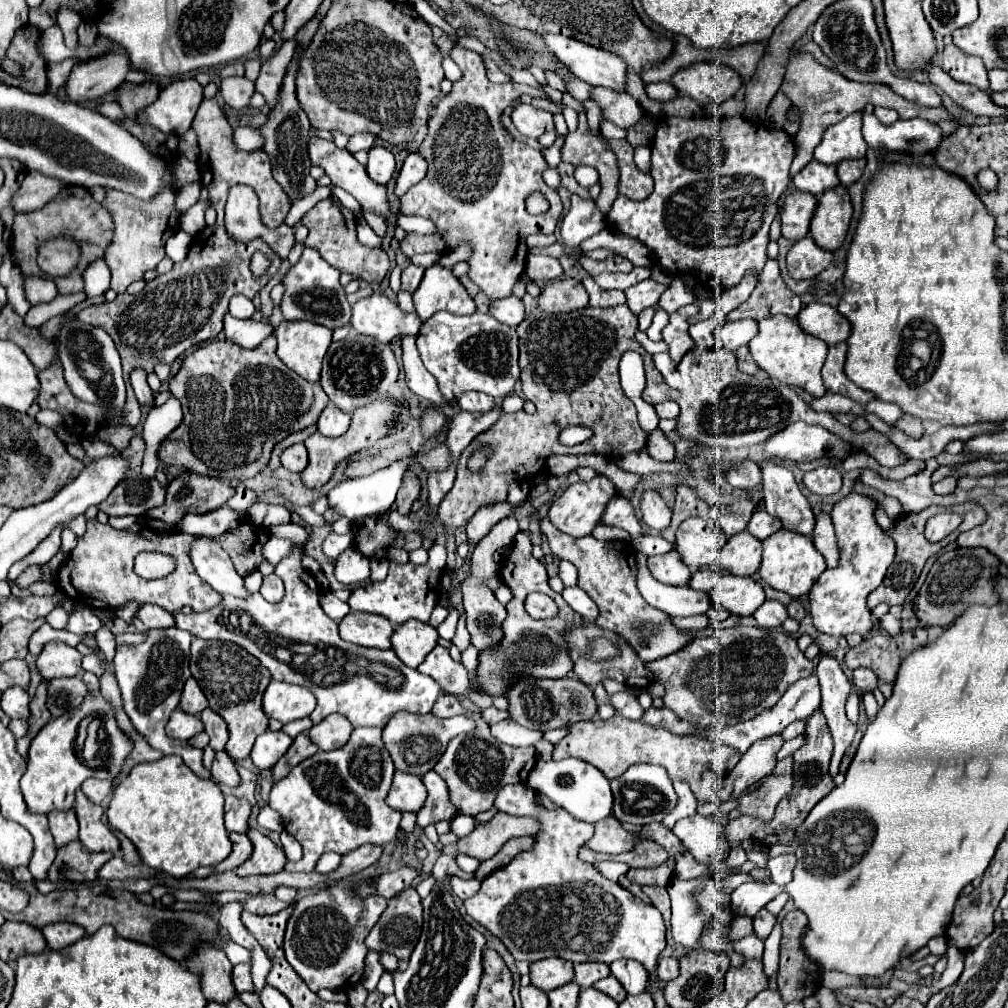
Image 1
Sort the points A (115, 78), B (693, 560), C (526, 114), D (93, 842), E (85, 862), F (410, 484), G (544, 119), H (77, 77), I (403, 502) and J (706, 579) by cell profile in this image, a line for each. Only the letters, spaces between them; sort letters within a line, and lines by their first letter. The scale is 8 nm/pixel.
A H
B
C G
D
E
F I
J

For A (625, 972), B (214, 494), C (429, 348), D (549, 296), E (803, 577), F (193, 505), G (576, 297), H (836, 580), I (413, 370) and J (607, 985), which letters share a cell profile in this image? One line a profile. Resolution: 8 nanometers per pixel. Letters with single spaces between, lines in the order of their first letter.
A
B F
C
D G
E
H
I
J

